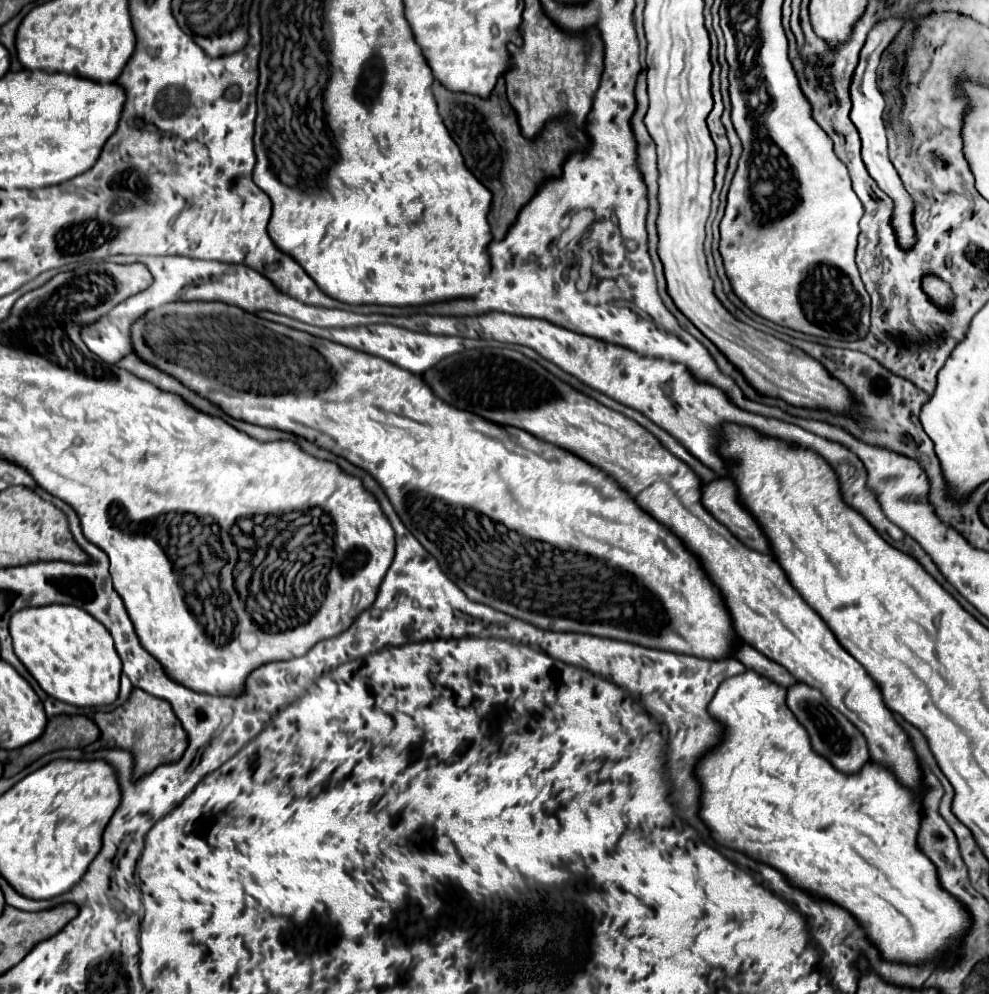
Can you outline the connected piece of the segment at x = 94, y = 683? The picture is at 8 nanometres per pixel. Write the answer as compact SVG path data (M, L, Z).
M72 604L22 608L10 618L10 636L14 654L48 696L74 706L104 706L118 698L120 658L108 630L88 612Z

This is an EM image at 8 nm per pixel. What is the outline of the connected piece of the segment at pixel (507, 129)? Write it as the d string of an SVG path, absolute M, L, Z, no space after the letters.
M504 78L498 80L490 98L480 98L466 92L452 92L438 80L432 84L434 98L438 102L440 116L448 128L452 140L460 146L462 156L470 172L494 194L488 222L492 236L498 240L506 234L508 226L516 220L524 204L530 202L536 188L550 176L560 176L560 168L568 152L586 148L586 134L578 130L574 120L566 114L558 114L548 122L536 138L524 138L518 126L518 118L510 102L506 100Z

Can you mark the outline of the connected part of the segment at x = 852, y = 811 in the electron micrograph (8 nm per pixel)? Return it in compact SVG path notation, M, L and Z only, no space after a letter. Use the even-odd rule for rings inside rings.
M746 670L740 676L726 678L718 686L708 706L708 712L718 722L724 722L726 726L724 742L720 742L720 746L716 746L716 750L712 750L712 754L708 754L708 758L704 758L700 766L696 766L696 776L700 778L700 782L704 782L704 806L700 810L700 816L710 826L712 838L722 846L734 848L754 860L774 866L782 874L788 874L788 878L792 878L796 886L804 886L804 890L812 890L812 894L824 894L824 898L836 898L840 906L846 906L846 910L854 914L854 918L858 918L858 922L866 928L868 938L880 948L886 960L916 964L916 962L930 960L940 952L944 952L944 958L948 958L948 950L956 946L956 938L960 938L960 930L964 930L964 922L968 922L968 914L960 914L960 910L956 910L956 902L952 902L952 898L948 898L948 894L940 890L940 882L936 882L936 868L932 866L930 858L918 848L916 838L922 822L922 798L918 798L914 790L908 790L908 786L904 786L888 766L878 764L874 760L868 760L860 768L860 774L844 774L834 770L834 766L826 758L822 758L812 750L806 730L800 726L800 722L796 722L796 718L792 718L790 710L784 706L784 698L786 698L784 686L756 674L754 670Z

